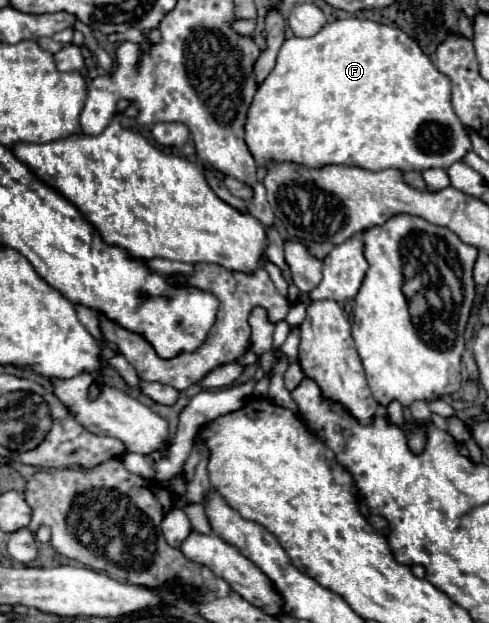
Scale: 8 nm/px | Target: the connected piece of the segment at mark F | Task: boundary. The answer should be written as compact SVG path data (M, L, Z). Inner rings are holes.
M348 17L326 23L314 37L284 41L274 71L258 87L248 111L246 145L260 165L294 161L306 167L348 163L370 171L448 169L450 159L462 161L472 145L462 125L450 127L446 119L436 123L434 109L452 109L450 79L434 67L418 43L398 27Z

